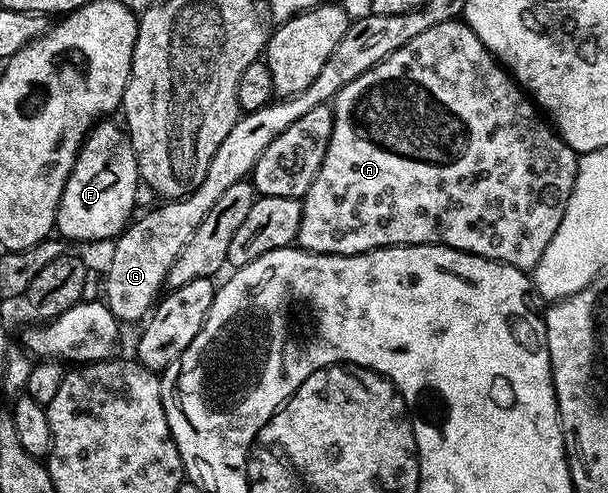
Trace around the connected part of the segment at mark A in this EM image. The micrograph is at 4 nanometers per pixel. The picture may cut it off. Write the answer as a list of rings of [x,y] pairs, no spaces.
[[[455,19],[448,23],[436,23],[436,27],[428,27],[428,31],[420,31],[420,35],[416,35],[416,39],[408,39],[408,43],[404,43],[404,47],[400,47],[392,55],[384,58],[376,67],[364,71],[364,75],[352,79],[352,83],[345,85],[334,96],[332,108],[334,111],[334,126],[328,143],[328,151],[324,155],[324,163],[320,167],[312,187],[308,187],[305,197],[301,198],[302,218],[300,219],[300,231],[297,239],[297,244],[301,248],[306,249],[309,253],[329,253],[335,257],[355,257],[358,253],[367,253],[373,249],[387,249],[390,245],[446,245],[449,249],[459,249],[465,253],[475,253],[493,261],[503,261],[505,265],[511,265],[523,271],[533,271],[536,263],[540,263],[540,255],[544,255],[545,249],[548,248],[548,243],[552,243],[552,235],[556,235],[556,227],[560,227],[560,219],[564,219],[564,211],[568,207],[568,199],[572,195],[572,187],[578,174],[579,154],[563,143],[562,138],[547,124],[543,114],[539,112],[533,100],[524,92],[522,86],[503,68],[498,58],[490,54],[484,47],[482,40],[470,30],[465,20]]]

